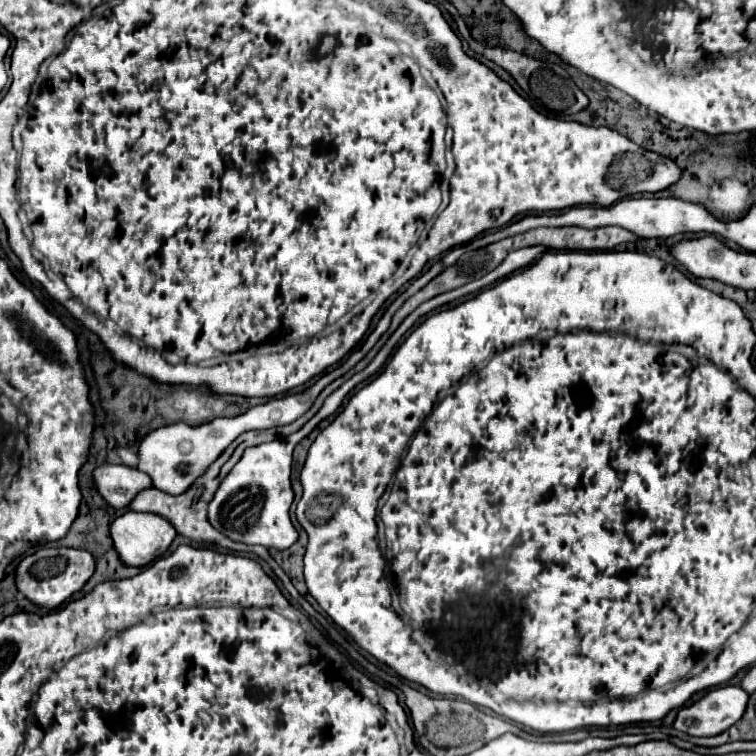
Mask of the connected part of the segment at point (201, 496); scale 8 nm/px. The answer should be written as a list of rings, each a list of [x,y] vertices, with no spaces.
[[[245,433],[245,435],[239,435],[239,439],[235,439],[235,443],[231,443],[231,447],[227,447],[227,451],[223,451],[223,455],[207,469],[207,475],[203,475],[203,479],[199,479],[199,483],[195,483],[195,487],[191,487],[191,491],[185,491],[183,495],[169,495],[169,493],[163,493],[159,489],[147,489],[147,491],[141,491],[133,501],[131,501],[131,507],[133,511],[151,511],[151,513],[157,513],[161,517],[167,517],[167,519],[173,519],[173,525],[177,529],[177,533],[193,539],[193,541],[207,541],[207,543],[217,543],[217,529],[211,527],[209,519],[207,519],[207,505],[209,501],[213,499],[215,491],[217,491],[217,485],[215,485],[215,479],[221,471],[221,467],[231,459],[233,451],[237,449],[237,445],[241,445],[245,439],[253,439],[253,435],[257,437],[257,433]]]

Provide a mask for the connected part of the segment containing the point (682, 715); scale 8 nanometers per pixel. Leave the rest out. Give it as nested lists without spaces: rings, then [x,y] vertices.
[[[737,685],[709,691],[701,701],[683,707],[675,719],[675,729],[695,737],[713,737],[737,723],[749,703],[749,693]]]

